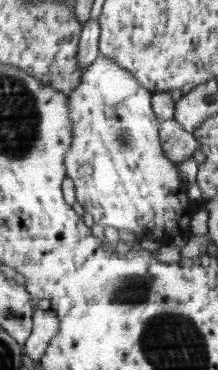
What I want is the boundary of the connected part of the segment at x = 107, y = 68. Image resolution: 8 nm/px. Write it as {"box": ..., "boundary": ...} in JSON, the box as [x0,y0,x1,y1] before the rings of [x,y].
{"box":[66,55,201,244],"boundary":[[[100,55],[88,66],[82,83],[69,95],[74,141],[66,156],[67,176],[75,182],[76,201],[92,215],[97,225],[113,227],[136,241],[147,239],[168,244],[177,236],[187,241],[194,236],[191,222],[201,205],[185,194],[179,164],[167,159],[160,139],[161,118],[154,111],[152,97],[151,90],[112,58]]]}

